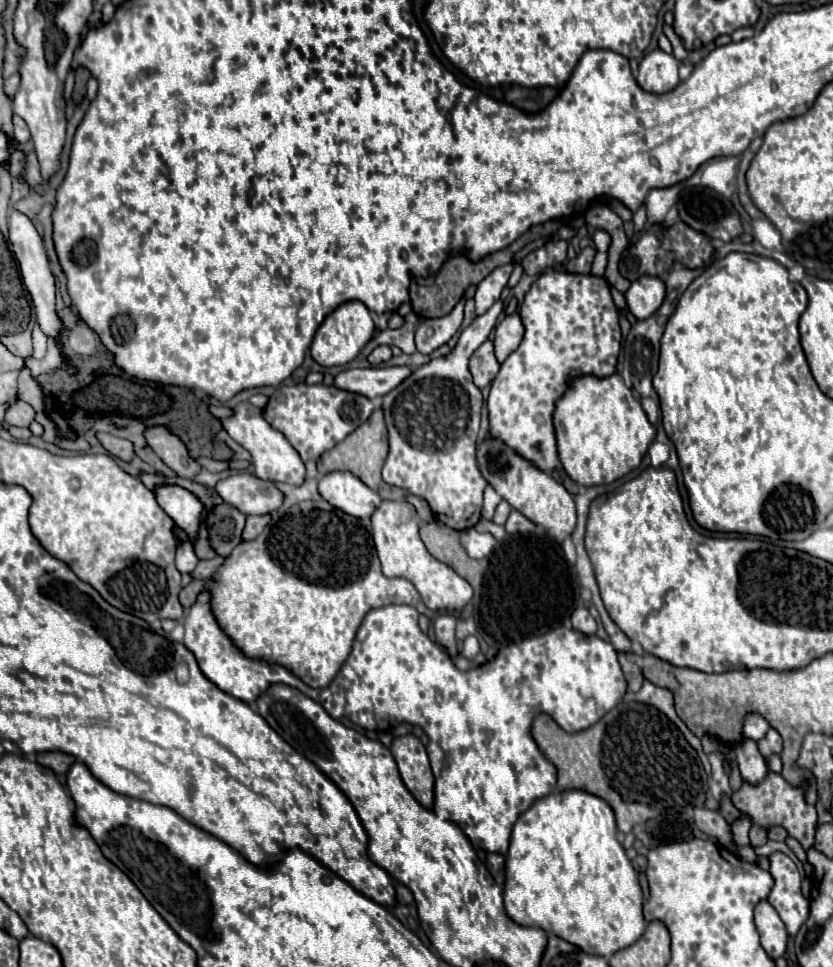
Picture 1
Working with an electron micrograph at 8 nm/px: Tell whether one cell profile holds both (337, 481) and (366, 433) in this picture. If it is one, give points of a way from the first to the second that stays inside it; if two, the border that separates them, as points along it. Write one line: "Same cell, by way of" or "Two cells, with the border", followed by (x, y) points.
Two cells, with the border (320, 477), (331, 472), (351, 472), (353, 476), (359, 477), (363, 484), (374, 489), (375, 492), (381, 493)

